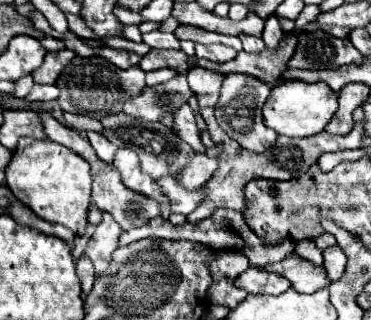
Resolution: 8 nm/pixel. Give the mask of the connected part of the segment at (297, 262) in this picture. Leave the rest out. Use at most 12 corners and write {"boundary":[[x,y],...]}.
{"boundary":[[295,252],[263,268],[301,294],[329,286],[325,268]]}

